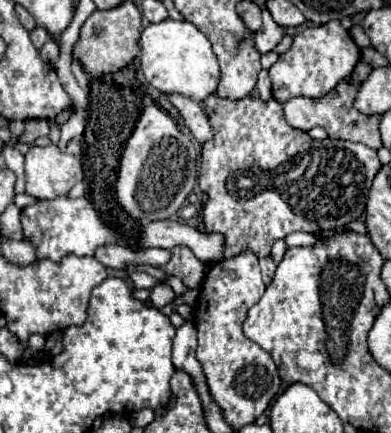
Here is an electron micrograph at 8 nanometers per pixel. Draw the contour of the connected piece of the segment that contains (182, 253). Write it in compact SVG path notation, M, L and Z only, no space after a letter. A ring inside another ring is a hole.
M185 246L171 248L171 260L163 270L171 276L181 278L187 288L199 288L205 276L205 264L199 262Z

